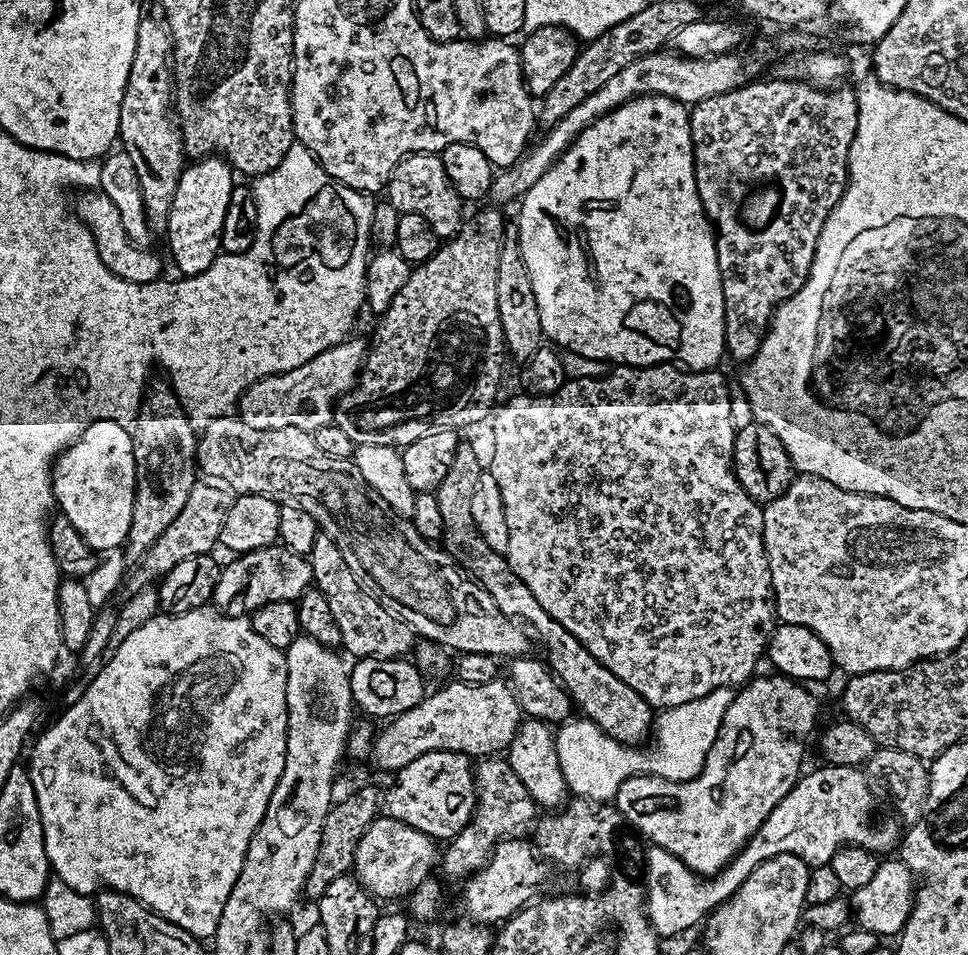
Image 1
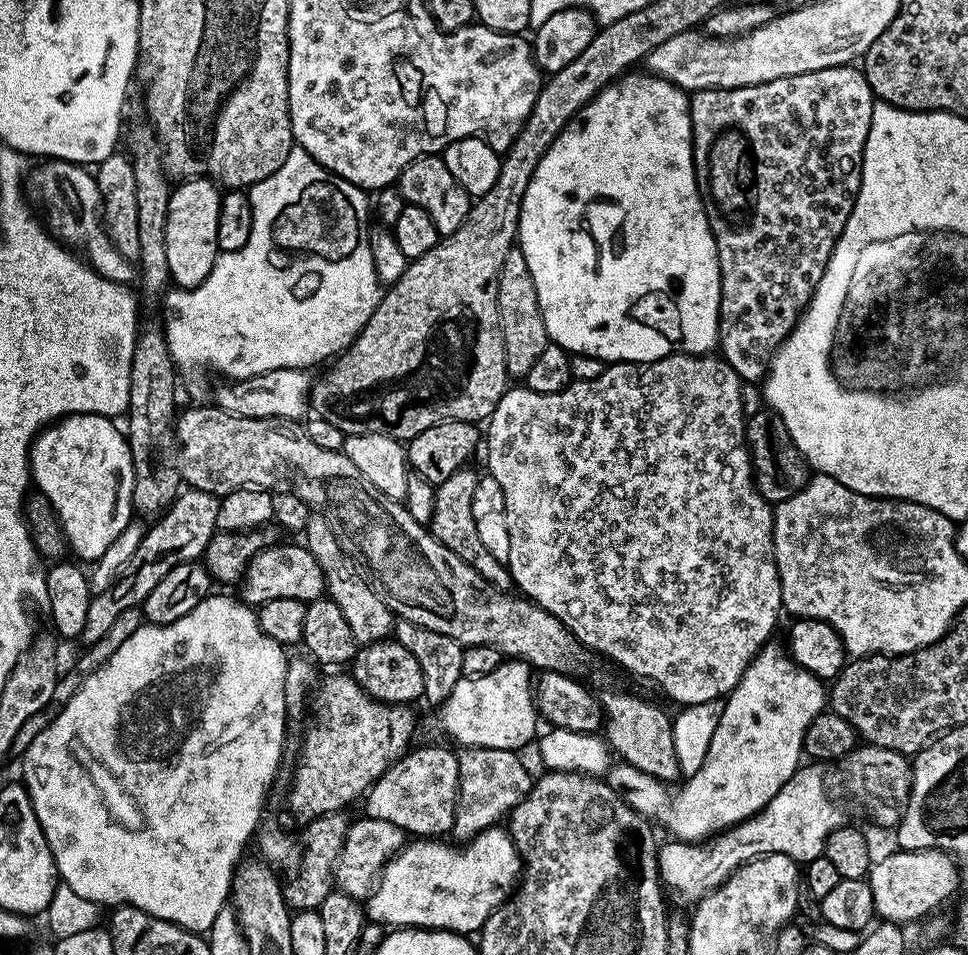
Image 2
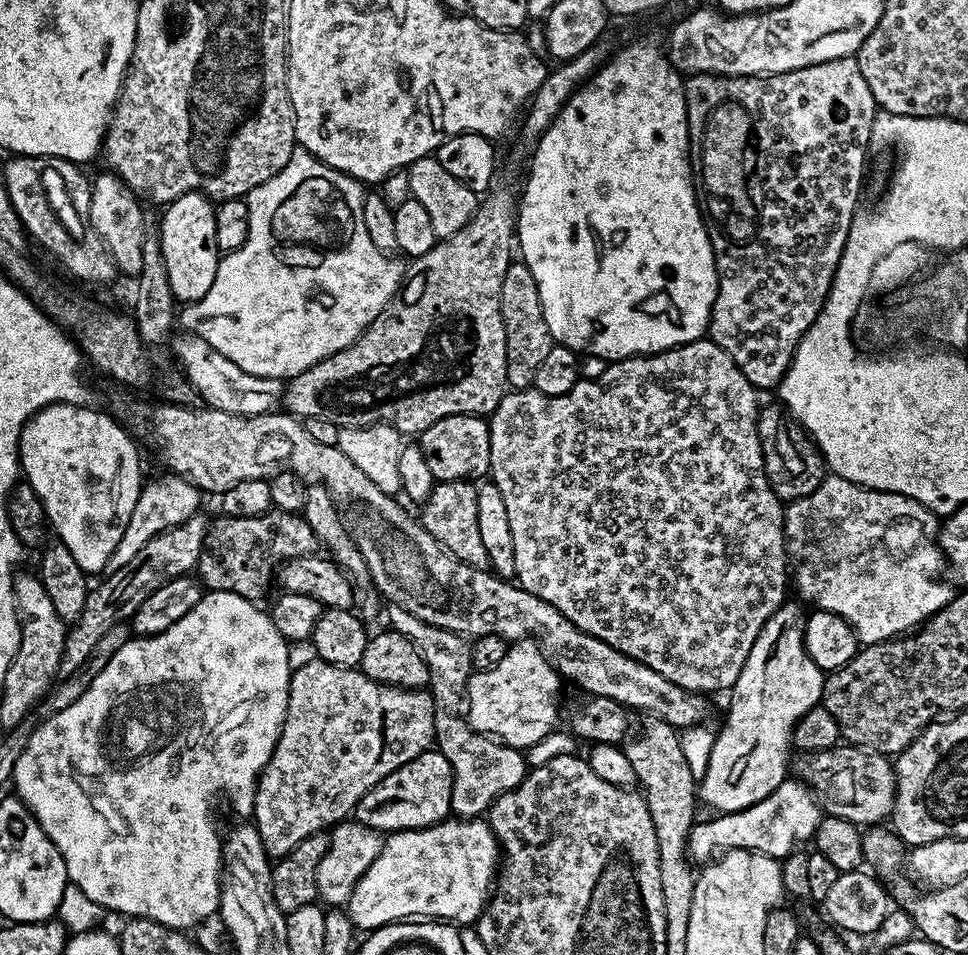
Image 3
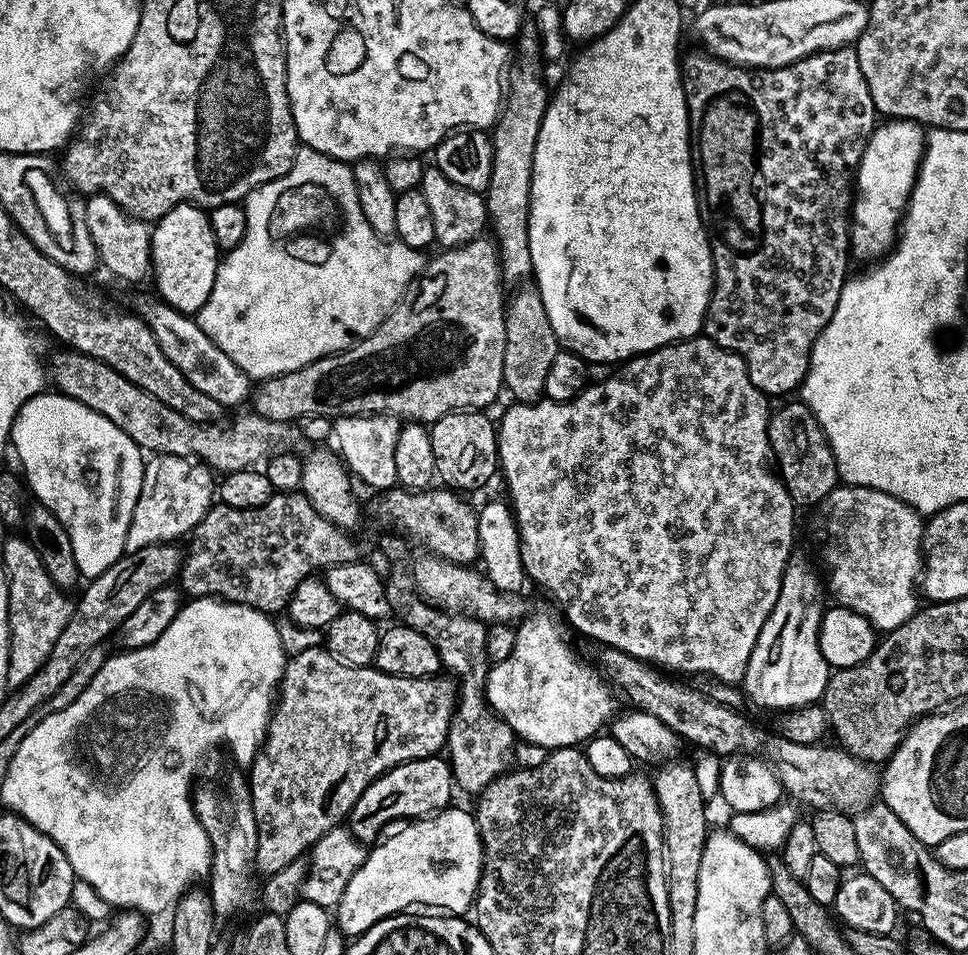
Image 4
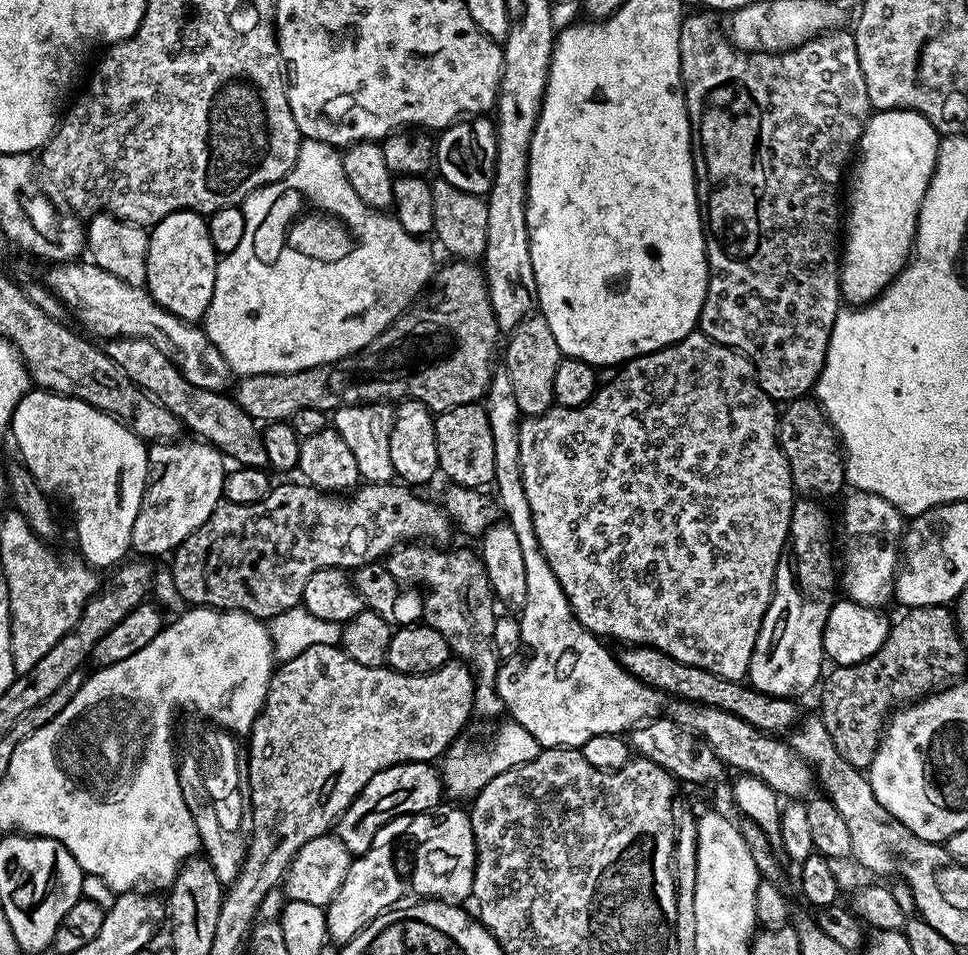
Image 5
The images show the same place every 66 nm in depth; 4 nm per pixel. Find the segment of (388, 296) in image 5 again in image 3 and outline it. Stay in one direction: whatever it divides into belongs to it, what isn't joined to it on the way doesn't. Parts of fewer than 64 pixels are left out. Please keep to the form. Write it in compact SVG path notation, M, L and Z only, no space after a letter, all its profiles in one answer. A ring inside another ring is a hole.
M298 146L292 151L290 162L286 162L286 166L282 166L282 170L278 174L274 174L274 178L262 182L262 186L248 192L246 199L250 210L250 234L246 238L246 242L238 250L221 255L218 274L214 274L214 286L210 286L210 290L206 290L206 294L200 300L185 303L179 309L179 327L191 330L206 342L210 342L210 346L214 346L214 350L226 354L226 358L230 358L230 362L234 362L234 366L255 376L265 376L279 381L297 376L302 370L322 362L327 356L338 350L346 350L346 346L353 344L374 322L374 318L378 318L378 314L382 314L384 307L399 292L406 275L405 265L400 265L398 261L392 260L396 258L389 258L385 253L380 252L379 248L371 242L363 221L365 195L366 188L361 181L326 166L319 158L311 156L306 149Z

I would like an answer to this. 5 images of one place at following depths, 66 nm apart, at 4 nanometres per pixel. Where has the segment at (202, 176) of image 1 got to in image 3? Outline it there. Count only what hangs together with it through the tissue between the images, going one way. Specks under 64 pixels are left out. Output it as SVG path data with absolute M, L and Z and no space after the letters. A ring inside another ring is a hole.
M187 192L172 201L163 209L164 217L158 221L160 229L160 245L162 258L166 262L166 278L170 280L170 290L176 295L177 301L195 302L200 300L214 286L214 274L218 274L222 253L216 249L214 242L214 214L216 209L213 201L200 192Z

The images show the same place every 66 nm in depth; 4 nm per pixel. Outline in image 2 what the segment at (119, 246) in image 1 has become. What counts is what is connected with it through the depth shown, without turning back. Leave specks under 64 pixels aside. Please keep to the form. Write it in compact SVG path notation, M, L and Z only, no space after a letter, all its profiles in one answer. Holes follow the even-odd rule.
M45 159L41 168L33 167L30 172L35 203L44 207L43 219L47 231L61 244L82 254L83 259L102 278L115 284L131 285L137 279L138 268L114 246L104 225L102 197L96 185L95 175L87 167L71 164L65 160Z

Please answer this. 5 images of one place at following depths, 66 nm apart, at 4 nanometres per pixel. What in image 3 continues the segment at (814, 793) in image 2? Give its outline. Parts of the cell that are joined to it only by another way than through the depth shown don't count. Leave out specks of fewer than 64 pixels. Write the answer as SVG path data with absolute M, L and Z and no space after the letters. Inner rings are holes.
M786 778L773 792L762 802L750 806L746 810L737 812L725 812L713 815L713 820L697 823L690 837L690 856L693 861L704 860L708 862L717 854L734 848L745 848L747 852L761 852L763 856L775 856L783 858L792 855L801 846L813 839L816 835L816 827L822 819L822 809L816 802L816 797L808 790L808 785L796 778Z

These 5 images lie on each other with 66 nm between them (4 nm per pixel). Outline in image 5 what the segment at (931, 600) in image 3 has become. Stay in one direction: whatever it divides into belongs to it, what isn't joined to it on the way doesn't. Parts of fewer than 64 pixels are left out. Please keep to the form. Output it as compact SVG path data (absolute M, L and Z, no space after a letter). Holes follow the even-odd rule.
M849 491L844 505L840 508L840 528L838 524L838 544L844 547L844 568L839 573L838 580L844 584L843 595L847 599L858 602L862 606L880 608L894 596L894 585L896 582L896 569L900 567L902 559L902 541L906 531L906 517L903 512L894 507L886 498L869 492Z

